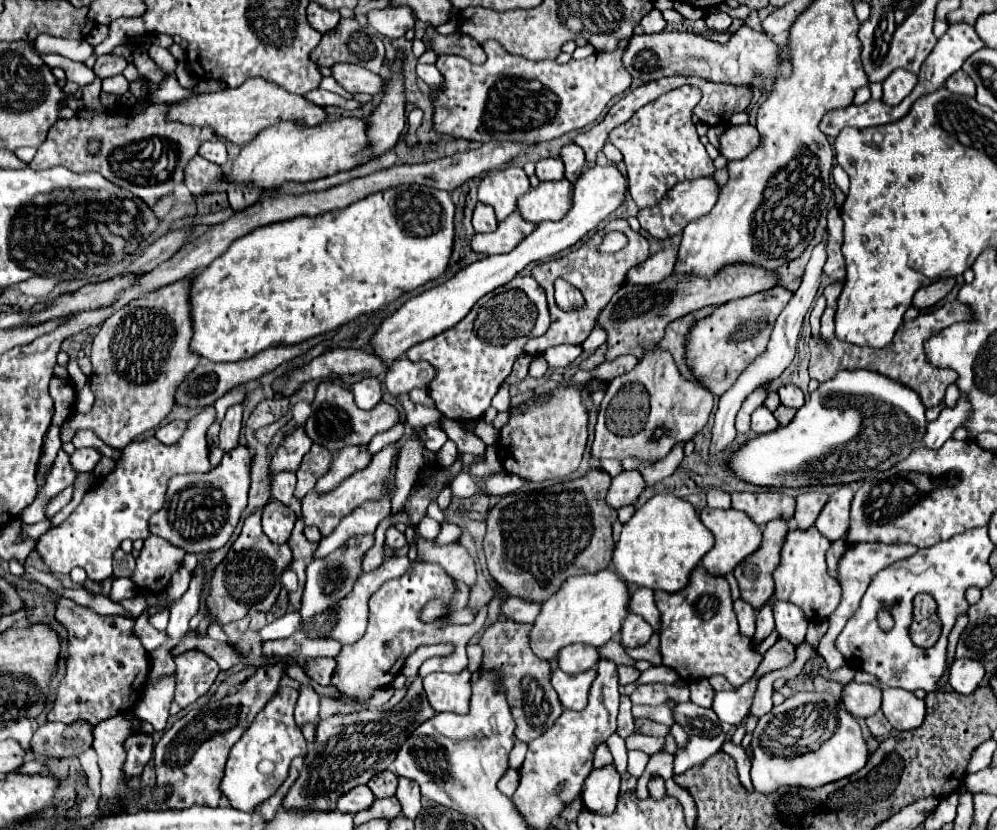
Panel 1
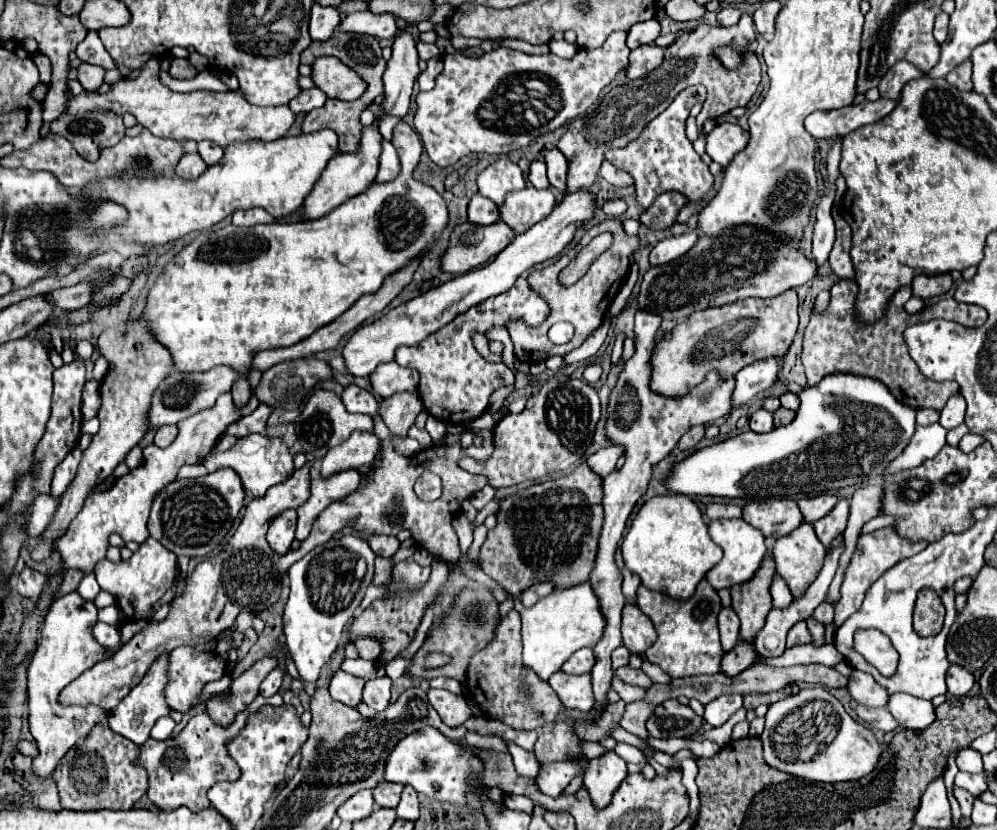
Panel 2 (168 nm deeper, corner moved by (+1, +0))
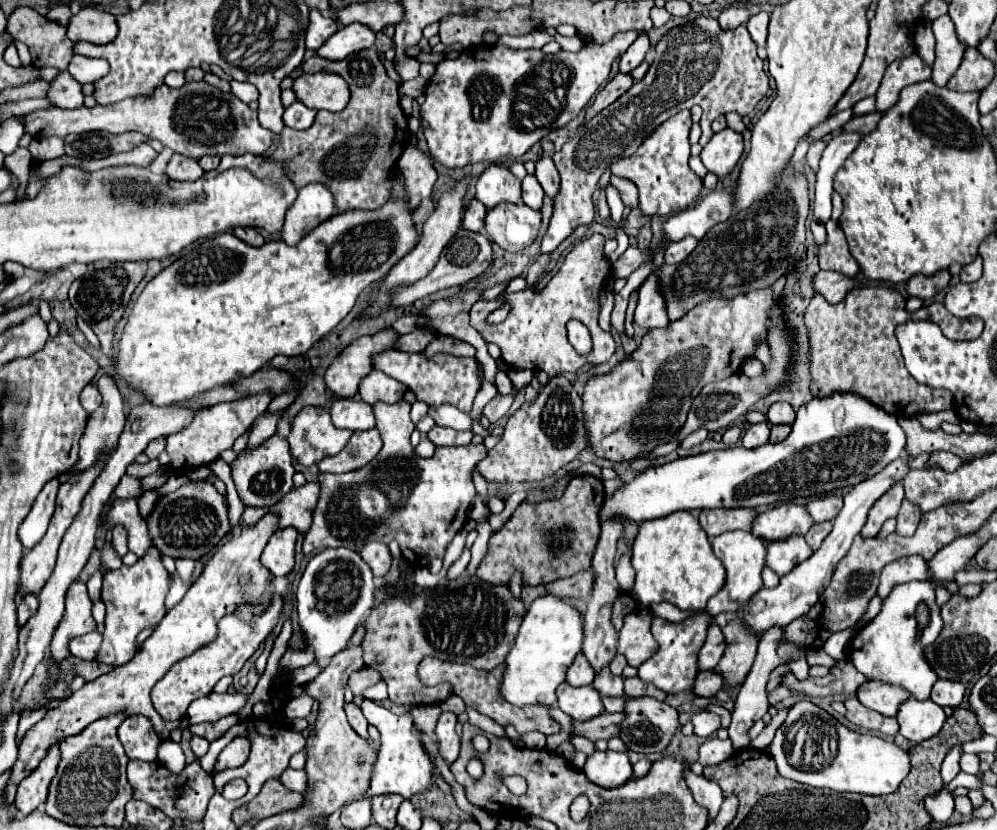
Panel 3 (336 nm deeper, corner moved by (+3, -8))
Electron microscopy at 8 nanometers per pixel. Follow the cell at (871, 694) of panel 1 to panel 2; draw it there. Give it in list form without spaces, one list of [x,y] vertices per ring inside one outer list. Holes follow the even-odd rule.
[[[854,671],[848,679],[846,689],[850,691],[852,699],[864,707],[884,707],[888,703],[888,693],[872,679],[872,675]]]

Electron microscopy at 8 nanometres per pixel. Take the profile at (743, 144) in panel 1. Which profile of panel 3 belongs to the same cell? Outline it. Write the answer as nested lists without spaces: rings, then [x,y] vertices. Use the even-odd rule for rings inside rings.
[[[724,129],[720,133],[714,133],[708,145],[704,145],[700,159],[708,171],[716,173],[722,179],[736,167],[738,159],[742,157],[742,151],[744,151],[742,135],[732,129]]]

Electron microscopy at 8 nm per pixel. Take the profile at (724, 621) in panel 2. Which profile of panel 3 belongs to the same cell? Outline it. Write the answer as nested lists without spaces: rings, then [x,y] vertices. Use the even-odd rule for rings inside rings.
[[[714,623],[714,625],[710,625],[706,643],[704,643],[704,647],[700,649],[700,653],[698,653],[698,671],[714,669],[714,665],[718,665],[718,661],[722,659],[724,649],[726,649],[724,635],[722,635],[720,627]]]

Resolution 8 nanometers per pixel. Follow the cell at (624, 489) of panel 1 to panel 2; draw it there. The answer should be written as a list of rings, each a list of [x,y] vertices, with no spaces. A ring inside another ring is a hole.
[[[644,311],[636,313],[636,353],[624,363],[624,369],[618,375],[618,381],[608,397],[608,417],[606,417],[606,439],[612,445],[622,445],[624,447],[624,457],[626,463],[622,469],[615,469],[608,477],[604,477],[604,527],[600,535],[600,545],[598,545],[598,557],[596,557],[596,567],[590,575],[590,583],[600,599],[600,607],[606,617],[606,629],[604,637],[600,643],[594,647],[596,655],[596,665],[592,669],[592,687],[594,687],[594,717],[590,719],[572,719],[566,717],[550,731],[540,733],[534,755],[540,765],[546,763],[556,763],[556,761],[572,761],[584,757],[582,753],[582,739],[576,735],[574,725],[576,723],[598,723],[606,711],[606,693],[612,687],[612,677],[614,669],[610,667],[610,653],[622,645],[622,635],[620,635],[620,613],[626,603],[620,585],[622,585],[622,573],[618,571],[614,563],[614,551],[622,539],[626,519],[632,513],[634,505],[638,499],[646,493],[648,483],[652,479],[652,471],[656,463],[660,463],[664,457],[670,455],[670,451],[676,447],[678,439],[694,425],[710,425],[714,419],[720,419],[728,415],[730,411],[730,393],[734,387],[734,379],[722,379],[718,373],[714,379],[706,379],[702,383],[702,389],[692,389],[684,397],[664,397],[656,391],[650,389],[650,375],[652,375],[652,355],[656,347],[656,331],[660,329],[662,319],[656,319],[656,315],[648,315]]]

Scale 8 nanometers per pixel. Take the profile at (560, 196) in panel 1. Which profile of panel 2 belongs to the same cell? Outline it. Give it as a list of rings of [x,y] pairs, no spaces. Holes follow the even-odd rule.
[[[526,187],[518,193],[508,193],[500,205],[500,219],[508,223],[516,233],[528,231],[538,221],[546,219],[556,205],[556,197],[550,189]]]

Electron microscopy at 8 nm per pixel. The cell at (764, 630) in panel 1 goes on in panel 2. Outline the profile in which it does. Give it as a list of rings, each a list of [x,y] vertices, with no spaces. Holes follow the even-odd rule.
[[[740,641],[732,651],[728,651],[724,655],[724,673],[738,675],[746,667],[750,667],[756,657],[758,657],[758,653],[754,649],[754,641],[746,641],[746,643]]]

